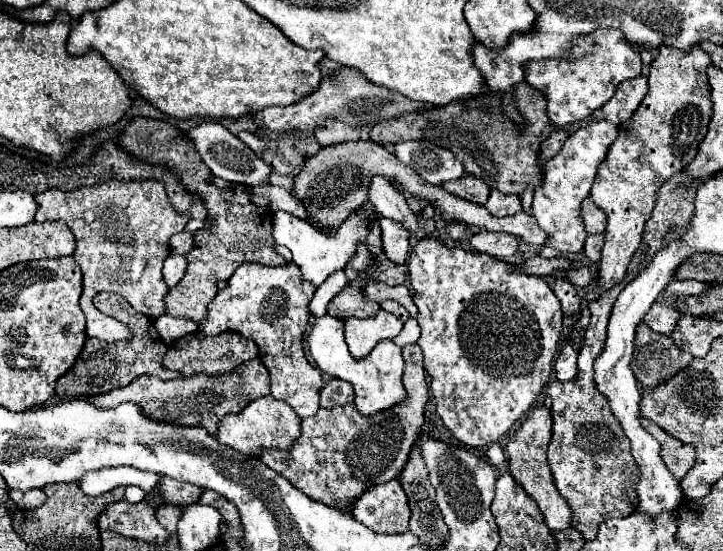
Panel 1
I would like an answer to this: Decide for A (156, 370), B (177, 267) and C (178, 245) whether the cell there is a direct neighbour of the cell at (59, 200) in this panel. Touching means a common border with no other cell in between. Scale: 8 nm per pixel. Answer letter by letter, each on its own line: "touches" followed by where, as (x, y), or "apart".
A: touches (116, 318)
B: touches (162, 271)
C: touches (169, 241)

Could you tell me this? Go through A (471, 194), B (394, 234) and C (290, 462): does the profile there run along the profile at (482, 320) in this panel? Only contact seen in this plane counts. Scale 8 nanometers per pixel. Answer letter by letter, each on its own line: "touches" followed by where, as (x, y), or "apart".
A: apart
B: touches (408, 254)
C: touches (422, 356)

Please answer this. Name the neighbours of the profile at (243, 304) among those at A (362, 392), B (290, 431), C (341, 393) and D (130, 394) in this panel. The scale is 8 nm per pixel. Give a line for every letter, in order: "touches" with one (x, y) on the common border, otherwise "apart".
A: touches (321, 370)
B: touches (287, 404)
C: touches (319, 395)
D: touches (268, 373)

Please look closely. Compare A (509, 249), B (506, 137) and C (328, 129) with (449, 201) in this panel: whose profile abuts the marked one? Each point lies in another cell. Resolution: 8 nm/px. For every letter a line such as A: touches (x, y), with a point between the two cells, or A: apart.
A: touches (499, 231)
B: touches (379, 144)
C: touches (339, 142)

